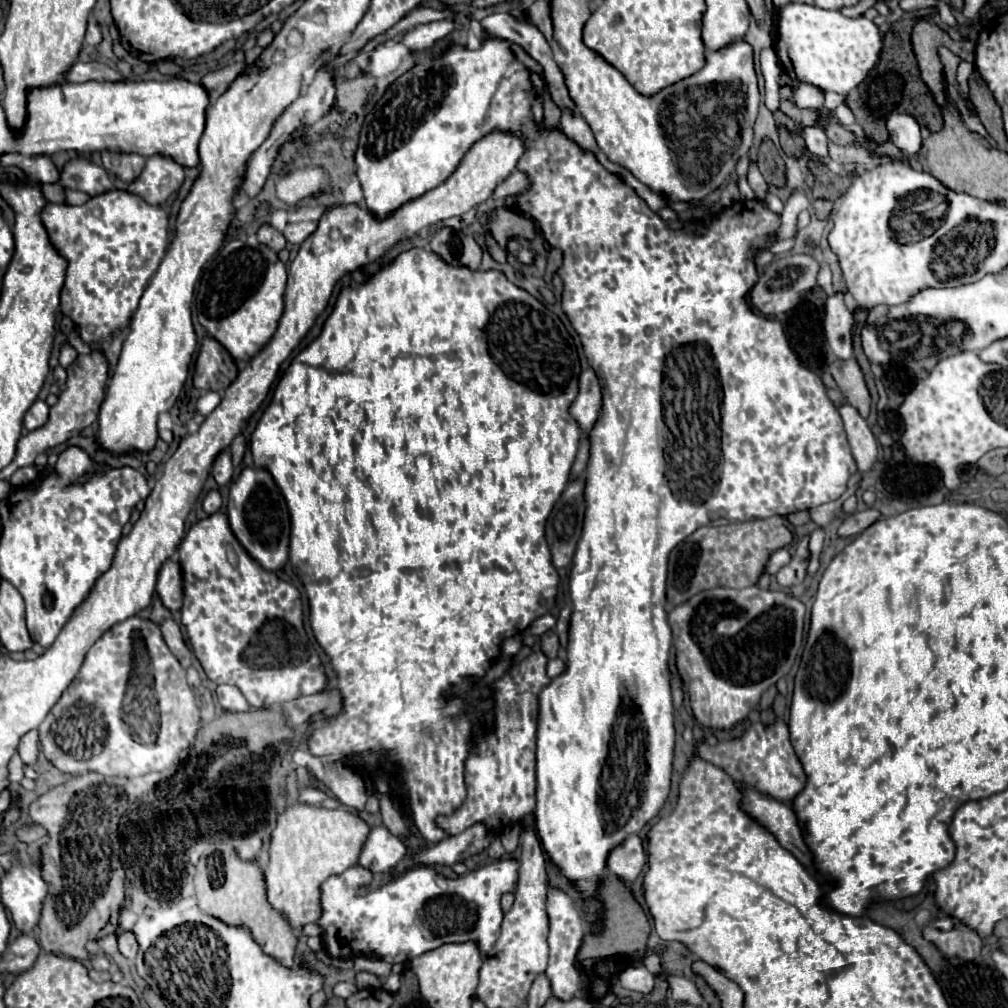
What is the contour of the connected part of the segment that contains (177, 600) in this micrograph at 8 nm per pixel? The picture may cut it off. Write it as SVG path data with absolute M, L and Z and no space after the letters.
M169 558L161 566L157 578L157 594L171 612L183 606L183 568L177 558Z

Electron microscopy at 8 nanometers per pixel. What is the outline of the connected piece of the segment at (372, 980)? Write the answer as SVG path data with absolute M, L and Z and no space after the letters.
M357 974L357 988L359 990L363 990L363 988L381 988L383 986L383 982L377 978L377 976L373 976L373 974Z

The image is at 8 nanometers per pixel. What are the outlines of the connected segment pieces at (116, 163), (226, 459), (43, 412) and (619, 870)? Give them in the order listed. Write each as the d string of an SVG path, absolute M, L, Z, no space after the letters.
M101 152L101 160L103 160L103 168L111 174L115 174L117 178L125 180L125 182L133 182L145 164L145 158L139 154L117 154L117 152Z
M229 450L221 452L221 456L217 456L211 474L215 476L215 480L217 480L219 486L229 484L231 476L233 476L233 464L231 464L231 454L229 454Z
M37 400L37 402L27 410L23 424L25 424L27 430L37 430L37 428L45 426L47 420L49 420L49 406L47 406L47 402Z
M641 834L629 836L621 848L615 848L609 854L607 870L621 876L627 884L635 882L635 878L647 868L647 852L645 852L645 838Z

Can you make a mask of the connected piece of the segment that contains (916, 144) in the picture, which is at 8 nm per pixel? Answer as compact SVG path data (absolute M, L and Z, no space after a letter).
M893 114L887 120L887 128L889 128L893 144L905 156L915 156L921 150L923 138L921 138L921 130L919 130L919 124L915 122L915 118L911 118L907 114Z

